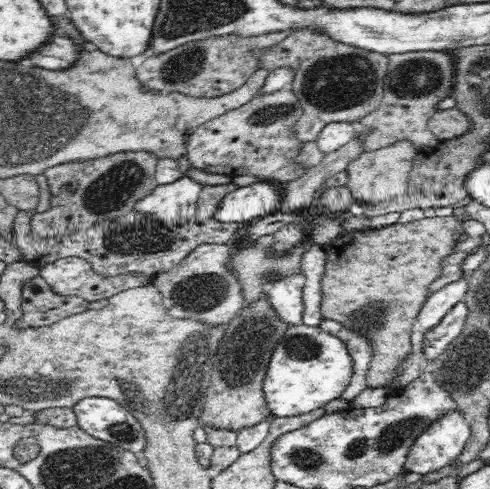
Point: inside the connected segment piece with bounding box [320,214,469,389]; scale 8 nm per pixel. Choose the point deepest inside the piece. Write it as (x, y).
(380, 282)

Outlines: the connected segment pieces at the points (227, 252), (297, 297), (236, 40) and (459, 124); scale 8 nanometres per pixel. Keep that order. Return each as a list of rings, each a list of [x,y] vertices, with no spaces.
[[[205,242],[198,248],[192,248],[178,266],[157,275],[153,285],[160,291],[167,313],[177,319],[199,320],[208,326],[222,326],[231,321],[244,307],[242,285],[228,269],[228,260],[233,252],[234,248],[229,245]]]
[[[303,273],[288,275],[272,282],[268,287],[268,301],[284,323],[299,325],[303,322],[304,299],[302,290],[305,285]]]
[[[293,30],[261,34],[258,36],[240,37],[240,35],[223,34],[202,40],[187,42],[175,49],[160,54],[154,53],[146,58],[135,70],[138,82],[144,88],[163,93],[175,93],[192,95],[196,98],[214,98],[228,94],[240,88],[258,69],[258,59],[248,54],[252,50],[270,48],[279,44]]]
[[[458,107],[445,108],[444,110],[436,111],[430,117],[428,128],[440,141],[444,141],[466,134],[472,128],[472,121]]]

